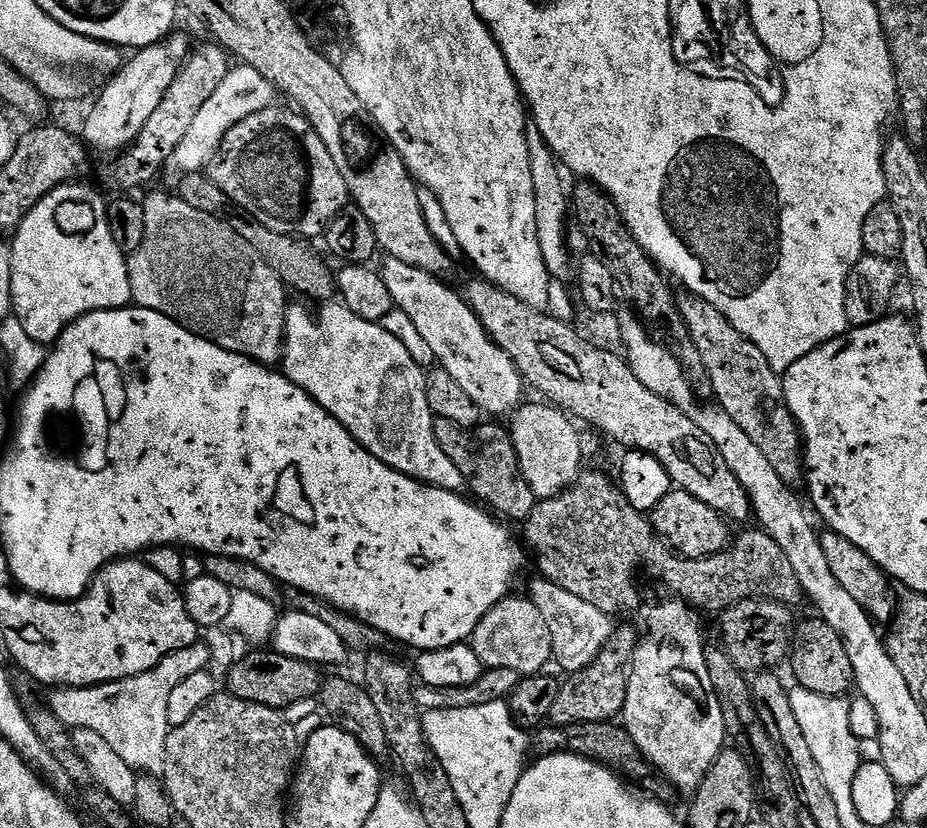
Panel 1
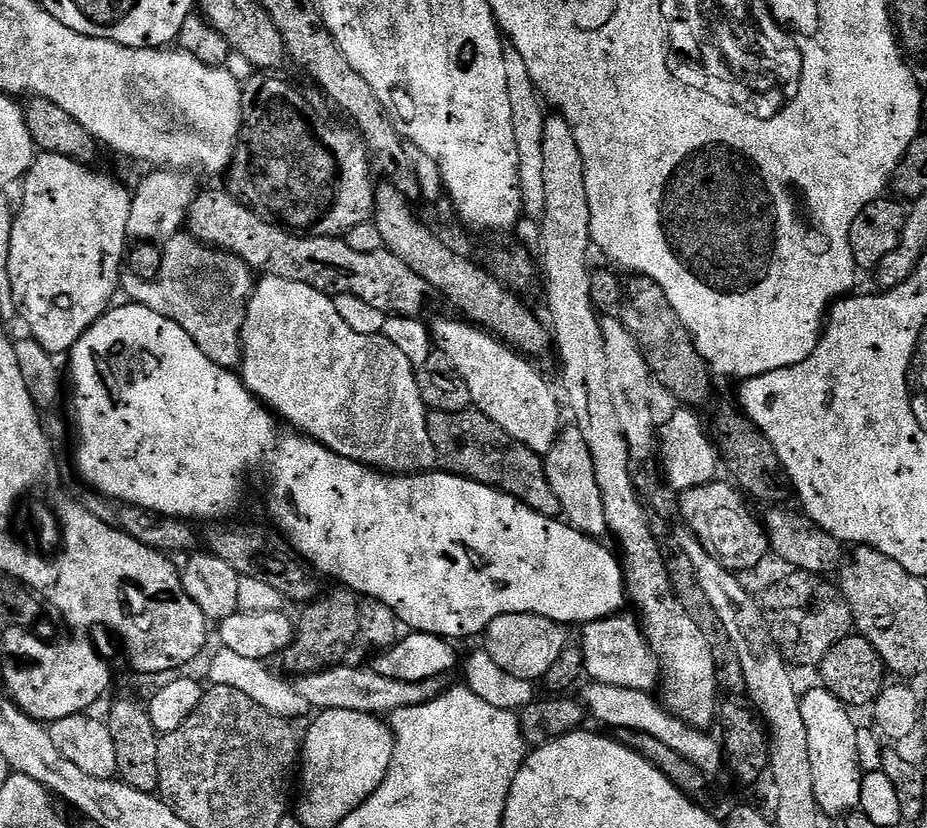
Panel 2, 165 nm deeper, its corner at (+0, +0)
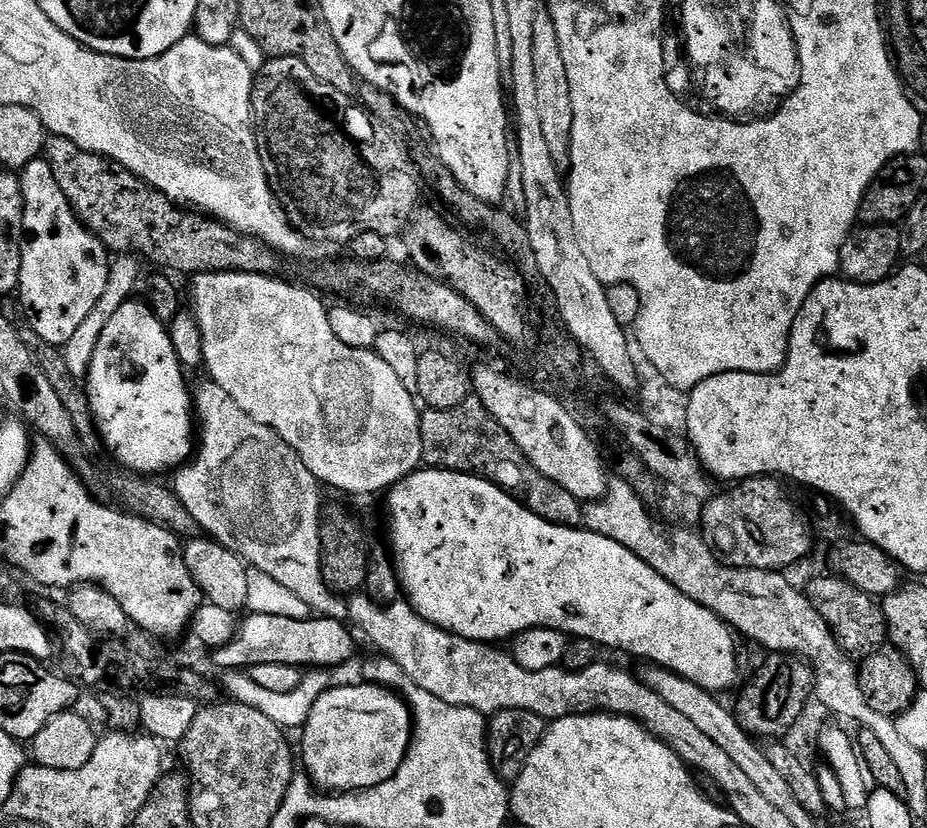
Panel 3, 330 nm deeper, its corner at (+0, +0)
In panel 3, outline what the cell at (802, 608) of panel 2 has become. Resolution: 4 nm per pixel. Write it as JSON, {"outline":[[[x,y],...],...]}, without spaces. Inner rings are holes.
{"outline":[[[827,575],[810,581],[808,588],[806,587],[806,595],[814,610],[822,614],[832,633],[843,644],[844,651],[849,654],[868,654],[873,650],[883,649],[888,640],[888,624],[884,621],[884,609],[877,597],[863,592],[841,576]]]}

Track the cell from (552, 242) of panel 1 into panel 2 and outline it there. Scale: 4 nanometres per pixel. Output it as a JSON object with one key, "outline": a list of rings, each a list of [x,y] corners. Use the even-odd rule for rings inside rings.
{"outline":[[[505,45],[503,50],[505,63],[506,86],[509,91],[510,112],[514,127],[514,142],[518,149],[519,192],[523,200],[523,213],[533,219],[539,219],[544,214],[546,204],[546,186],[543,181],[542,137],[547,120],[546,112],[542,110],[542,100],[539,92],[530,78],[530,70],[523,61],[516,47]]]}

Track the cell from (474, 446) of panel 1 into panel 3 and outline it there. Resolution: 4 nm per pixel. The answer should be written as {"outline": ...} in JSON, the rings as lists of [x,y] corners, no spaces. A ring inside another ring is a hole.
{"outline":[[[470,398],[462,406],[450,410],[427,409],[420,417],[422,434],[422,461],[429,468],[445,468],[447,472],[465,472],[497,484],[519,504],[538,514],[546,522],[578,528],[584,522],[584,504],[570,490],[562,490],[558,482],[550,482],[546,474],[538,471],[518,450],[514,438],[502,430],[498,418],[482,406],[482,402]]]}

